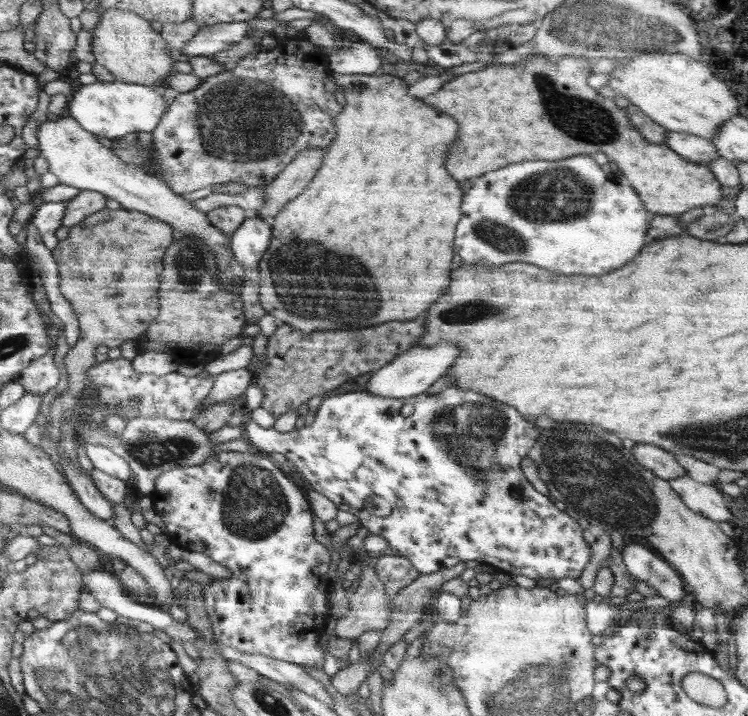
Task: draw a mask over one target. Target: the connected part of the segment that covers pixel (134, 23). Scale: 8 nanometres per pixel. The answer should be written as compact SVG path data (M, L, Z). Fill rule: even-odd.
M112 8L100 14L101 20L93 29L93 52L117 80L166 88L168 75L172 75L175 60L170 56L167 40L162 32L154 30L152 21L136 12Z

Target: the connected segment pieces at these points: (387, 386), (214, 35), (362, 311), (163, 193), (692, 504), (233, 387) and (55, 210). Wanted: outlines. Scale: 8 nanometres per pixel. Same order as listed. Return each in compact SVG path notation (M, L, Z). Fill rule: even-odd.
M436 344L432 348L412 348L394 357L386 366L375 370L366 383L366 392L374 396L388 396L404 401L408 396L416 396L425 392L438 382L440 376L452 366L452 362L458 356L458 348L452 344Z
M246 21L204 27L184 48L183 53L190 59L196 56L212 57L244 39L251 28L252 25Z
M380 72L376 74L352 74L352 75L338 75L339 84L344 86L344 90L346 93L346 105L344 105L344 111L340 111L340 114L336 115L335 118L335 128L338 130L338 134L332 144L326 148L324 151L324 157L322 157L322 165L320 165L320 169L316 171L316 175L310 181L310 184L306 186L306 189L303 192L296 196L294 201L288 202L288 205L283 208L283 210L270 222L271 226L271 241L269 244L269 248L266 250L264 256L262 256L262 261L259 265L259 301L262 305L262 308L268 313L272 314L278 323L288 324L293 328L298 328L300 331L306 332L308 334L312 332L326 332L330 330L350 330L350 328L368 328L368 326L374 326L374 324L382 324L382 322L390 322L390 320L412 320L412 318L416 318L418 314L422 314L426 308L430 308L432 304L436 304L436 298L440 296L440 294L444 294L444 290L448 290L448 284L450 284L450 276L452 276L452 272L456 270L456 252L454 252L454 242L456 242L456 228L458 228L458 220L462 218L462 200L464 200L464 184L460 184L460 180L454 180L450 174L448 174L448 170L446 168L442 168L444 166L444 162L446 162L446 154L448 154L448 150L450 150L450 146L454 144L454 140L456 140L456 136L458 136L458 122L452 118L452 116L448 116L448 114L444 114L444 112L440 112L438 108L432 108L428 103L424 103L424 101L416 96L411 96L408 93L408 84L401 77L396 77L389 75L385 72Z
M60 116L58 120L43 122L39 130L41 154L50 162L50 170L60 177L61 183L83 191L97 191L118 201L123 208L146 212L172 224L178 235L195 236L206 240L207 246L217 254L220 279L224 287L232 289L240 279L246 280L245 270L231 252L231 237L226 237L215 228L207 214L195 207L195 202L184 200L162 178L148 174L136 164L128 164L113 149L107 148L96 135L84 128L72 116Z
M688 475L668 479L668 484L674 492L680 494L682 502L696 514L705 516L716 522L724 522L732 518L730 505L716 485L696 482Z
M247 368L220 373L210 396L200 406L199 415L204 415L208 407L223 403L224 400L236 398L236 396L242 397L251 386L251 380L252 373Z
M68 201L62 203L44 203L36 210L31 222L39 228L50 251L56 250L62 239L58 237L68 208Z

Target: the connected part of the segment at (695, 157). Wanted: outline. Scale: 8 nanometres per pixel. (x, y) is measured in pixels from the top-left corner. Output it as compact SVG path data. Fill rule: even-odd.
M667 132L666 145L675 150L685 160L696 164L710 164L712 160L720 158L718 149L709 139L686 132Z

